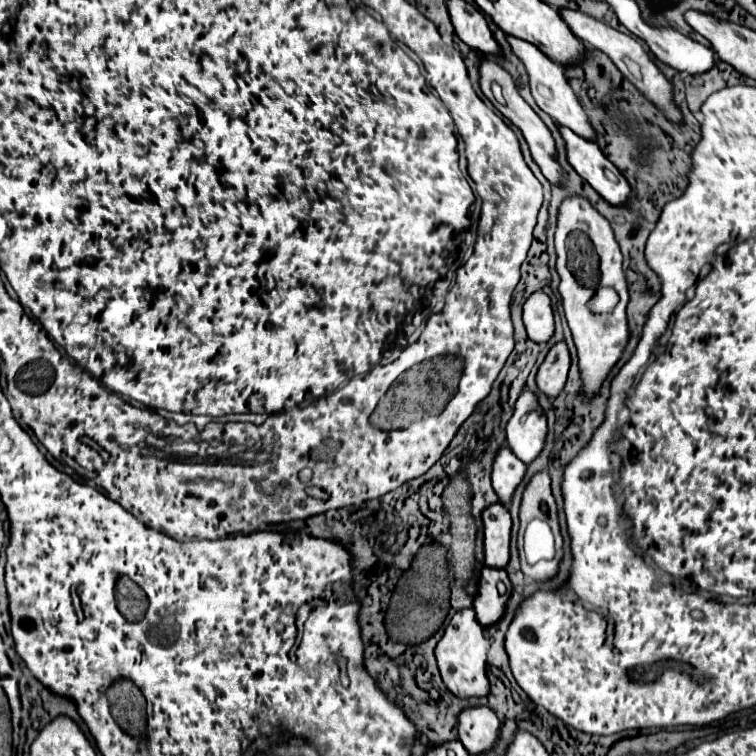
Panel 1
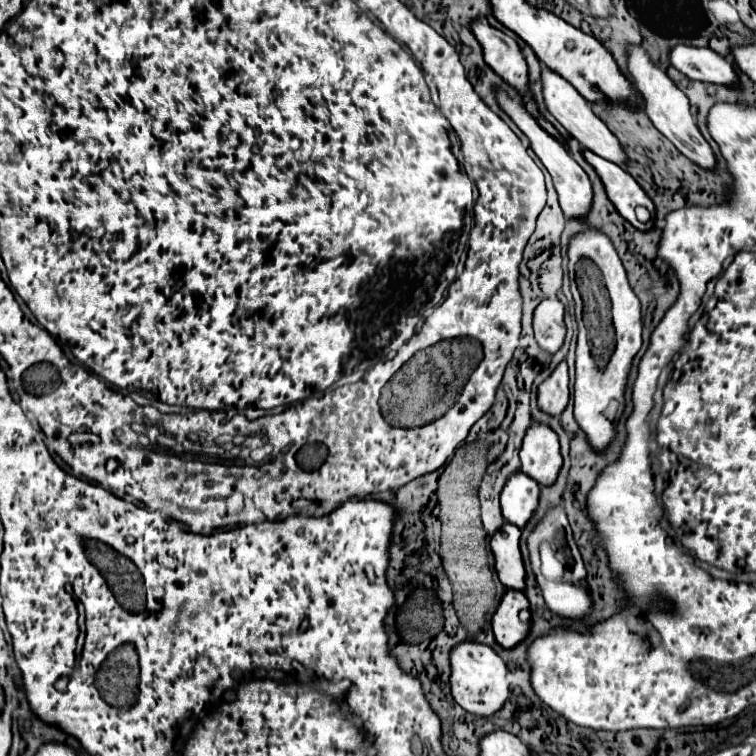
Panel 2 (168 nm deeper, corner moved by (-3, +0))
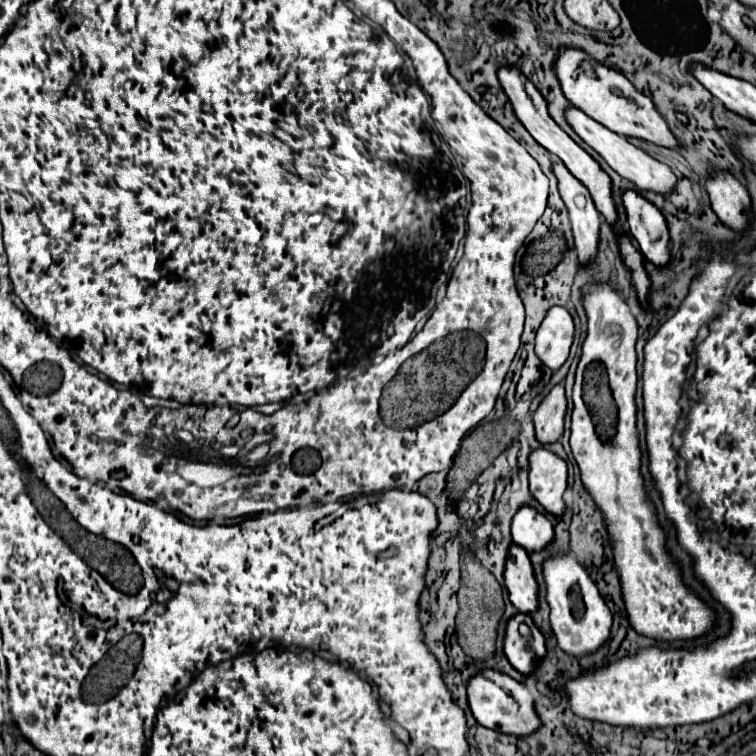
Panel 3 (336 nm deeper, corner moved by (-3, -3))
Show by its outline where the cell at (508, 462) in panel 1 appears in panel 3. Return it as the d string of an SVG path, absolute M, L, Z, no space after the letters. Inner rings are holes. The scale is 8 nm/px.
M521 506L513 516L511 536L513 542L523 546L527 552L543 550L553 540L553 524L533 506Z

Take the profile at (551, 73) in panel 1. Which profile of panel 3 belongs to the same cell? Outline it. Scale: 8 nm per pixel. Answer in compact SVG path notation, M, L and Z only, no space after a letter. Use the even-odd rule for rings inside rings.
M567 108L565 110L565 120L567 124L573 128L573 132L587 144L591 146L619 176L631 180L639 190L653 190L653 192L659 192L659 194L669 194L677 182L675 174L659 160L651 158L647 152L643 152L641 148L633 146L631 142L627 142L625 136L619 136L615 132L611 132L609 128L605 128L603 124L595 122L593 118L589 118L585 112L581 112L579 108Z

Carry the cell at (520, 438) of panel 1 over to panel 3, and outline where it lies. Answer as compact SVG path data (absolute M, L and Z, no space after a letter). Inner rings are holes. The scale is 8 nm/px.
M539 446L529 456L529 490L531 496L551 514L561 516L565 510L563 492L567 488L567 464L555 452Z

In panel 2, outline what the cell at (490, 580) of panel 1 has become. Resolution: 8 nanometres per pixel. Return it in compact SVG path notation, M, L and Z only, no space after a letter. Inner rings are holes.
M509 589L503 595L503 599L493 615L493 621L491 621L495 641L501 647L517 647L527 637L529 627L519 621L519 611L527 609L527 607L529 607L529 601L521 591Z

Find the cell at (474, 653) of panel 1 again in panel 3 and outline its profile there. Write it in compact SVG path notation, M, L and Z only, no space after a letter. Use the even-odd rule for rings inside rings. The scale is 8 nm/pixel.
M485 668L471 676L467 682L467 702L475 720L485 728L495 728L503 734L517 736L527 736L539 728L539 718L533 708L533 696L521 682L513 680L501 670Z

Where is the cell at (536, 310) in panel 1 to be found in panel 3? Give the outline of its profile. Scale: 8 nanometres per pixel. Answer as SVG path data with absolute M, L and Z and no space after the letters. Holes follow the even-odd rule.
M553 306L547 310L543 324L537 330L535 354L551 370L559 370L569 356L573 344L573 318L563 306Z

